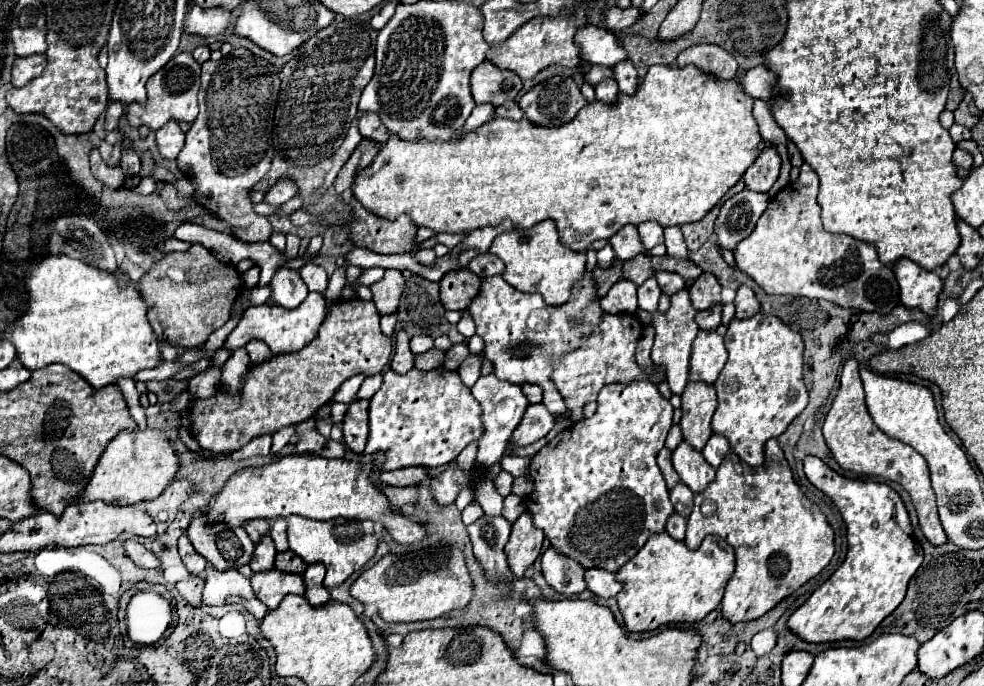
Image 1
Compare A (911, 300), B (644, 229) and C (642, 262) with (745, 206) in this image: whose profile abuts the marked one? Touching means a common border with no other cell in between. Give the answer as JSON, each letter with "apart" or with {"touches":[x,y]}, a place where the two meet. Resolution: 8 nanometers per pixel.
{"A":"apart","B":"apart","C":"apart"}

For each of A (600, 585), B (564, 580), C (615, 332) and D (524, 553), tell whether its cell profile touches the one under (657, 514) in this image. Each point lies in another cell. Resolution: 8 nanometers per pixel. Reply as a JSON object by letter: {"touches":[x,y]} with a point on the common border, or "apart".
{"A":{"touches":[600,568]},"B":{"touches":[568,556]},"C":{"touches":[623,383]},"D":{"touches":[533,522]}}

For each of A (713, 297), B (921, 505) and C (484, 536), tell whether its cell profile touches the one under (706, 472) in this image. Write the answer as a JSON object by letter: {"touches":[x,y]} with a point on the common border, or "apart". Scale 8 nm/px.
{"A":"apart","B":"apart","C":"apart"}

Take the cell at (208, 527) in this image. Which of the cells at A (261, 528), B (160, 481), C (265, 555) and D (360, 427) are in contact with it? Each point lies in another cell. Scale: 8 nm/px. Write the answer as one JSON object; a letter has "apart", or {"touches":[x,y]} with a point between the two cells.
{"A":{"touches":[248,535]},"B":"apart","C":{"touches":[251,553]},"D":"apart"}

